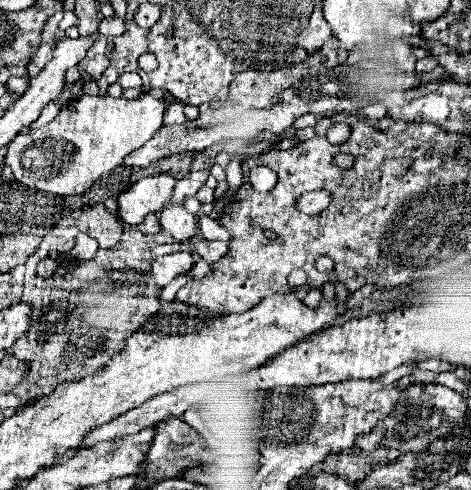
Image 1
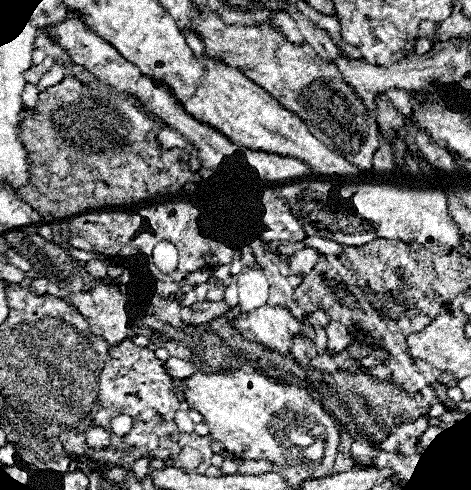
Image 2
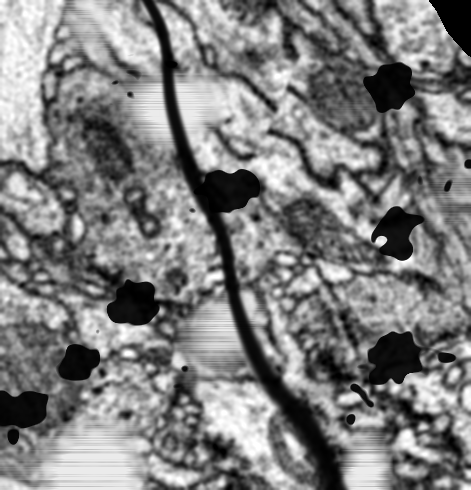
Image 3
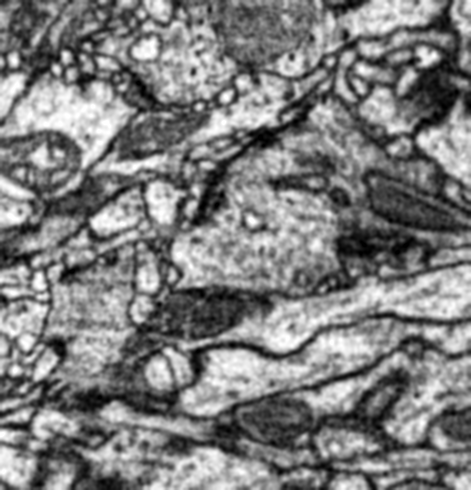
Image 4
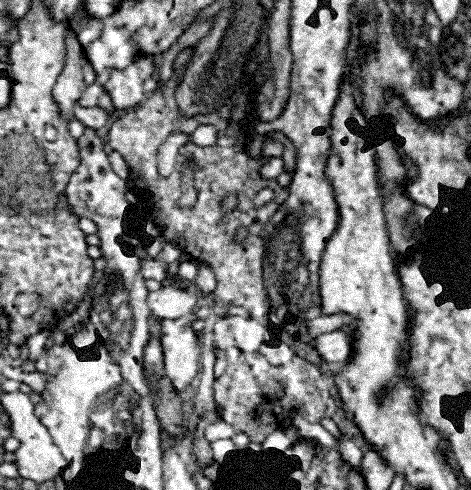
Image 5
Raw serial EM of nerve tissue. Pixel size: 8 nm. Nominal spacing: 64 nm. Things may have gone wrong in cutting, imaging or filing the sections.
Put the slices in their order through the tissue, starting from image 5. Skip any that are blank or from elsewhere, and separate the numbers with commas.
5, 4, 3, 2, 1

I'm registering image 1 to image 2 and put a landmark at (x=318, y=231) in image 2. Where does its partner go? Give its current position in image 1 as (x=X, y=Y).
(x=172, y=302)

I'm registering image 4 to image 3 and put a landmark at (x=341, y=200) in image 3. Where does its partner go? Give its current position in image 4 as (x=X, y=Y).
(x=193, y=355)

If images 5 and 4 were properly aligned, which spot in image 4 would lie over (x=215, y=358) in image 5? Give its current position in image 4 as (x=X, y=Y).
(x=118, y=253)

